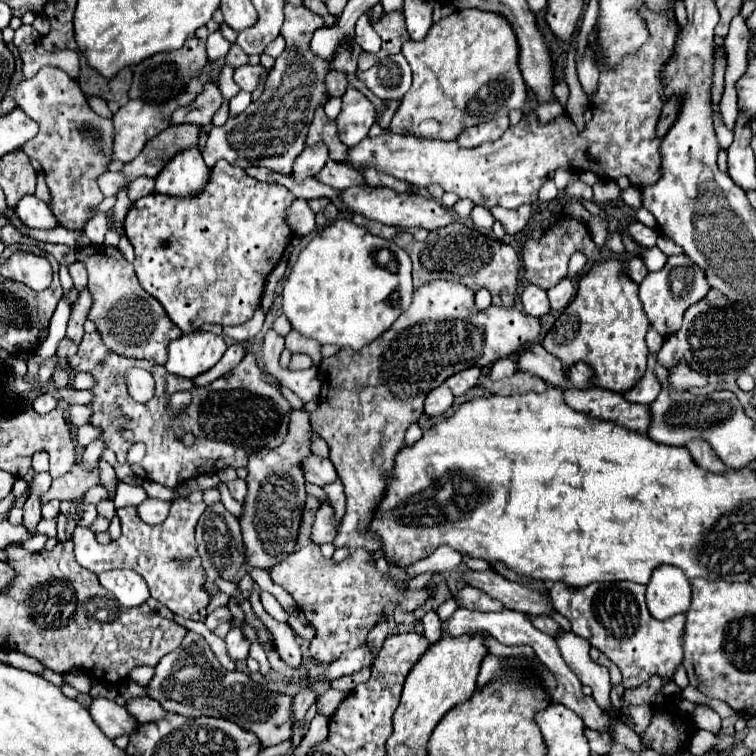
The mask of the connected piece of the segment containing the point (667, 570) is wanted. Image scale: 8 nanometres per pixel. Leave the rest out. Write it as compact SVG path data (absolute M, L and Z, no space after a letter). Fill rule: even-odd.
M662 565L652 573L646 591L648 611L654 619L670 619L678 613L686 613L692 603L690 581L682 575L682 569Z

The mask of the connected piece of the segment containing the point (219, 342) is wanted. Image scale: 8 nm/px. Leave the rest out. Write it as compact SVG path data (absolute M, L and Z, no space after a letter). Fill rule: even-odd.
M196 331L190 335L182 335L180 339L172 341L168 347L168 373L194 379L200 373L208 371L222 359L226 351L226 343L220 335Z

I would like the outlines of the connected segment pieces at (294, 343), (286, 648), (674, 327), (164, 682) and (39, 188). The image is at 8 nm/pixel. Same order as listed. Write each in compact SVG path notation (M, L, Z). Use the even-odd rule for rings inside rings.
M290 331L286 335L286 349L290 349L292 353L306 353L306 355L310 355L316 367L322 361L322 353L320 353L322 345L314 343L314 339L306 339L306 337L298 335L298 331Z
M252 593L250 605L252 605L252 609L254 609L254 615L256 615L256 617L270 629L270 633L276 637L276 651L280 653L280 657L282 657L290 667L298 669L298 667L300 667L300 661L302 661L302 651L300 651L300 647L298 647L298 643L296 643L296 633L294 633L294 629L292 629L288 623L280 623L280 621L276 621L274 617L270 617L270 615L264 611L258 593Z
M682 253L682 255L670 255L666 265L660 271L646 275L646 279L640 283L640 301L644 305L644 313L650 325L658 329L662 337L670 337L680 329L682 313L690 305L700 301L708 291L710 291L710 285L706 281L706 273L698 269L698 265L692 263L688 255Z
M188 631L178 647L174 661L160 661L146 687L148 697L158 701L166 711L184 717L224 717L252 731L264 747L278 745L292 737L292 703L294 697L262 689L242 671L224 671L202 635Z
M38 169L38 177L36 177L36 197L40 197L42 201L46 201L46 203L50 203L50 195L48 195L50 191L48 191L48 187L46 187L46 183L44 183L44 173L42 173L42 169Z

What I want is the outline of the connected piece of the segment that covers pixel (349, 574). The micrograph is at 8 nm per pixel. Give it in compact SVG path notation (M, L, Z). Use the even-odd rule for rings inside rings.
M310 543L306 547L302 547L300 551L288 555L278 567L274 567L270 571L270 577L274 583L278 583L280 587L284 587L292 599L294 599L299 610L304 611L306 619L310 625L314 625L316 629L316 637L310 641L310 655L316 661L336 661L344 651L348 649L356 649L366 645L366 637L370 633L370 629L374 629L374 625L382 619L386 607L390 603L394 603L396 607L402 607L402 611L412 613L418 607L424 607L424 603L434 597L434 589L430 587L422 587L422 589L408 589L406 581L396 581L390 575L384 575L376 569L376 559L374 559L374 551L352 551L344 561L336 563L334 559L326 559L320 553L320 547Z

